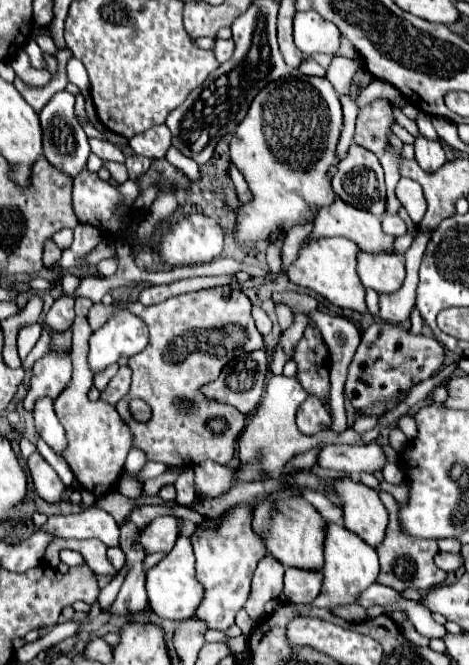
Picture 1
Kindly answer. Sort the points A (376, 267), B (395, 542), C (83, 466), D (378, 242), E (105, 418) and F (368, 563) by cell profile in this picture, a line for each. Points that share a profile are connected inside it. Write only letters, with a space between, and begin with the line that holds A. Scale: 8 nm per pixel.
A
B
C E
D
F

